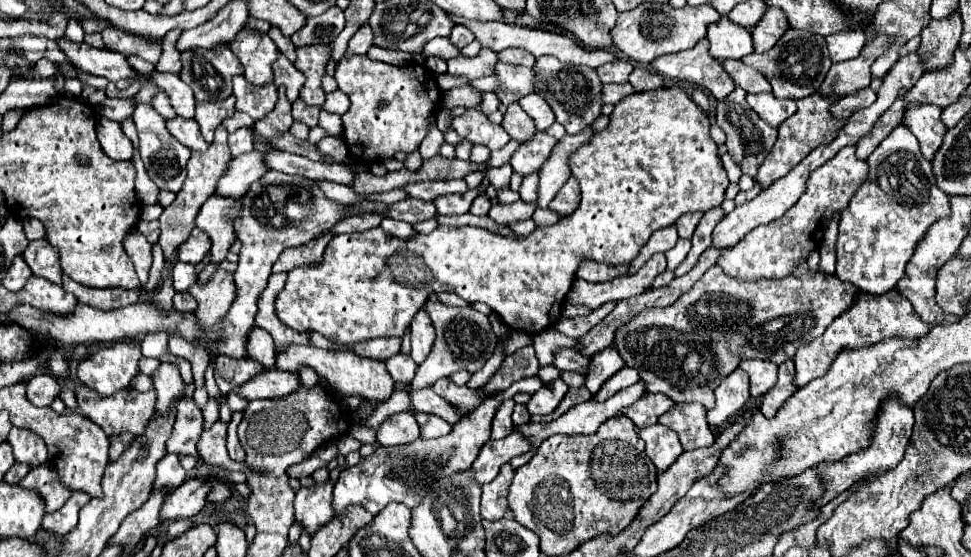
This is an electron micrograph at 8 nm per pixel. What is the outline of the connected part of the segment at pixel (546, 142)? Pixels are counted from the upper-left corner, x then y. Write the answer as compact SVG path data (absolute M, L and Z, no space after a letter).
M546 131L534 133L534 137L520 143L520 147L514 151L510 159L514 171L520 175L538 171L544 165L544 161L550 157L550 151L554 145L556 145L556 139L550 137Z

